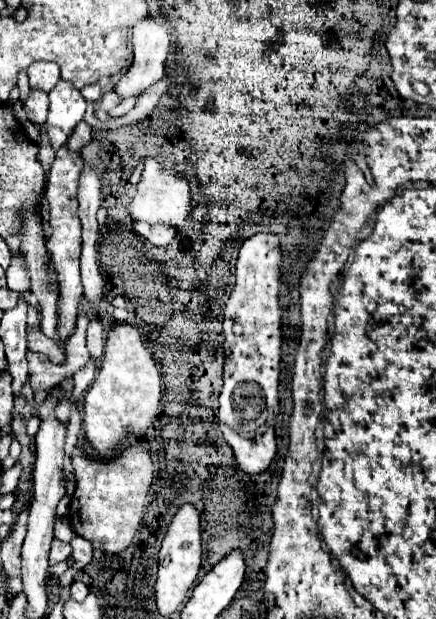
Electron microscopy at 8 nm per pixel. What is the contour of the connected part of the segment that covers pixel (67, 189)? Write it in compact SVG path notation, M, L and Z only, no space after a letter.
M67 146L57 150L57 158L53 162L49 184L47 184L47 200L51 206L51 228L53 234L47 240L47 252L51 256L53 268L57 272L59 282L59 336L63 336L63 342L73 334L75 322L77 322L77 306L83 298L83 284L79 274L79 254L81 254L81 222L77 216L77 186L79 186L79 174L83 168L81 154L73 154L67 150Z

